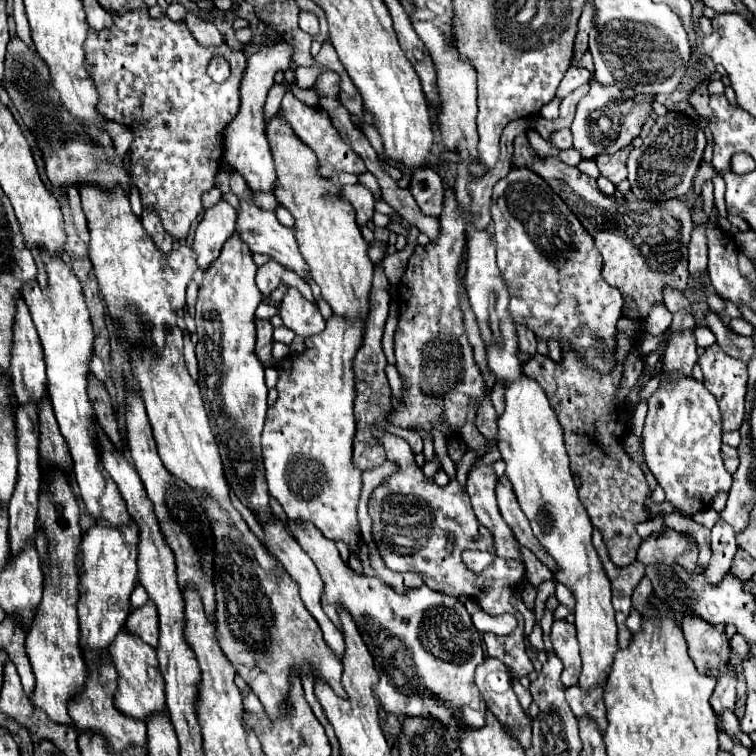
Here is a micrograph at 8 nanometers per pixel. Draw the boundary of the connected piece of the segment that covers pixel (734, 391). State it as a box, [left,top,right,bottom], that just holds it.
[699,343,747,431]

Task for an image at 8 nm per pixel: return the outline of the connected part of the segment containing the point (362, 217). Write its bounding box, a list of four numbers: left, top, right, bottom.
[341,183,373,227]

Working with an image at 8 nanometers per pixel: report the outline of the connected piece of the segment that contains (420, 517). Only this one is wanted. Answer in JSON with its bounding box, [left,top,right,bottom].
[369,431,533,677]

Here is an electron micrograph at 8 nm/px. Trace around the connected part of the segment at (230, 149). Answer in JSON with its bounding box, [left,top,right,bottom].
[225,43,291,195]

